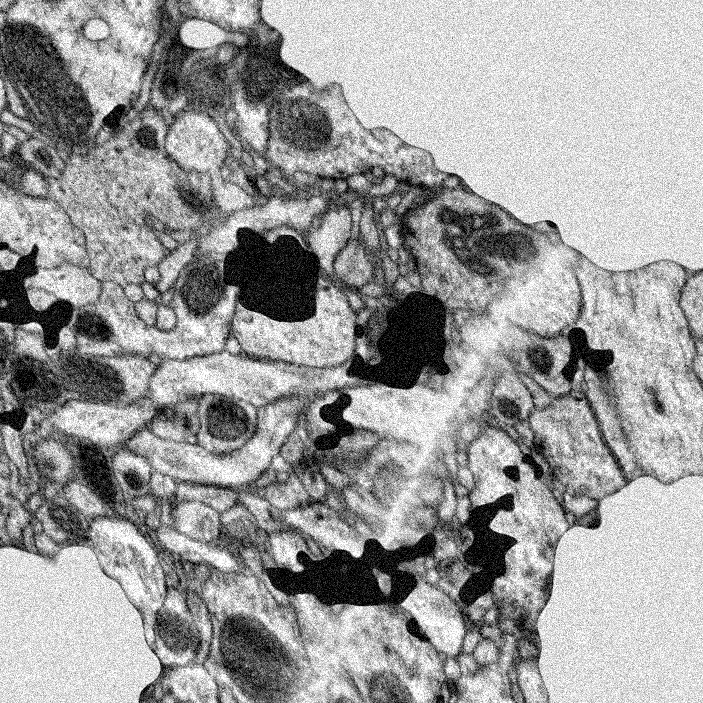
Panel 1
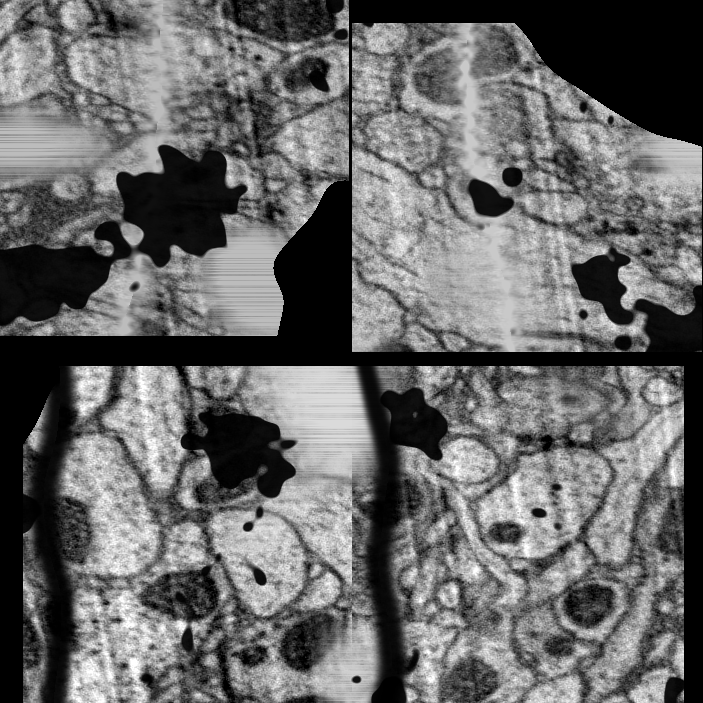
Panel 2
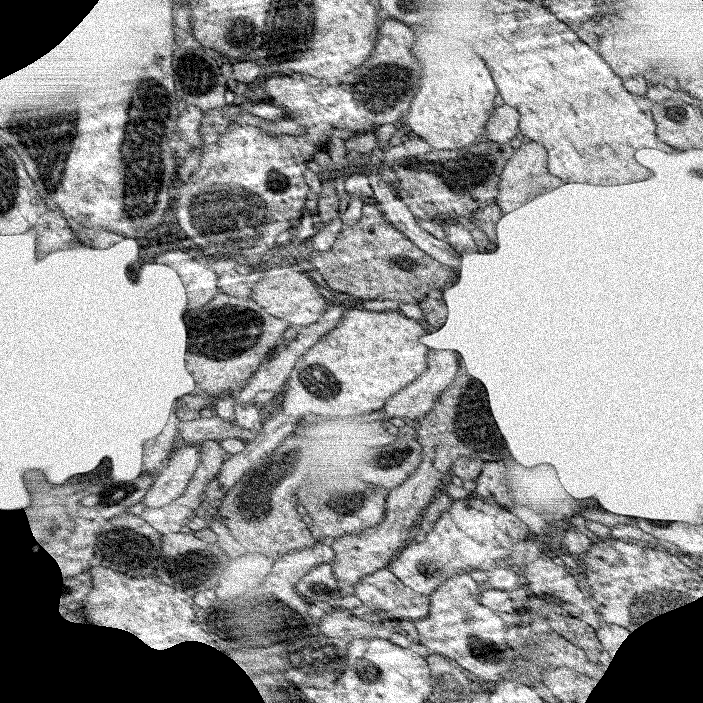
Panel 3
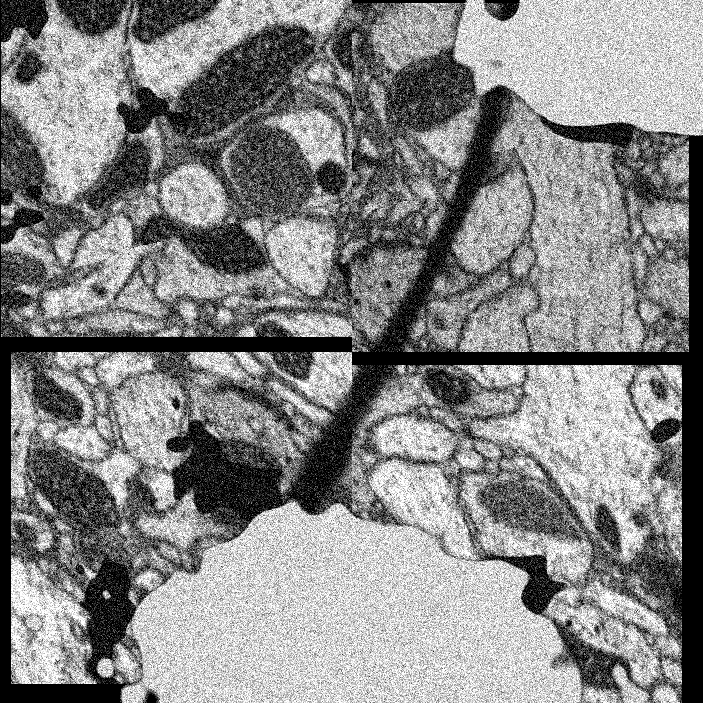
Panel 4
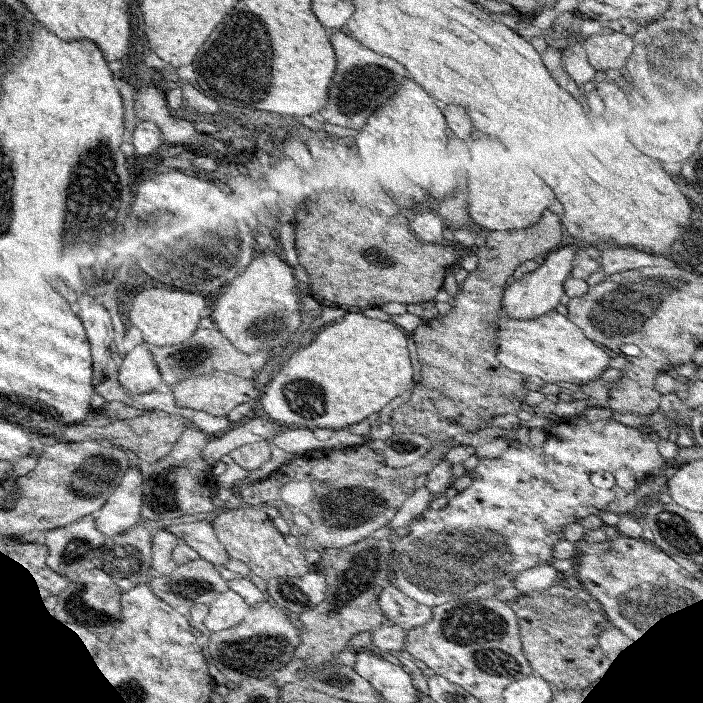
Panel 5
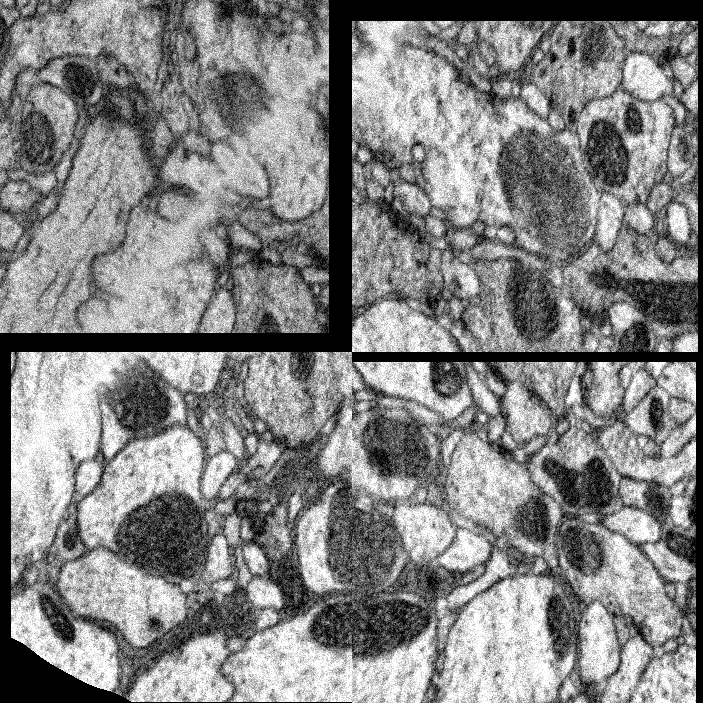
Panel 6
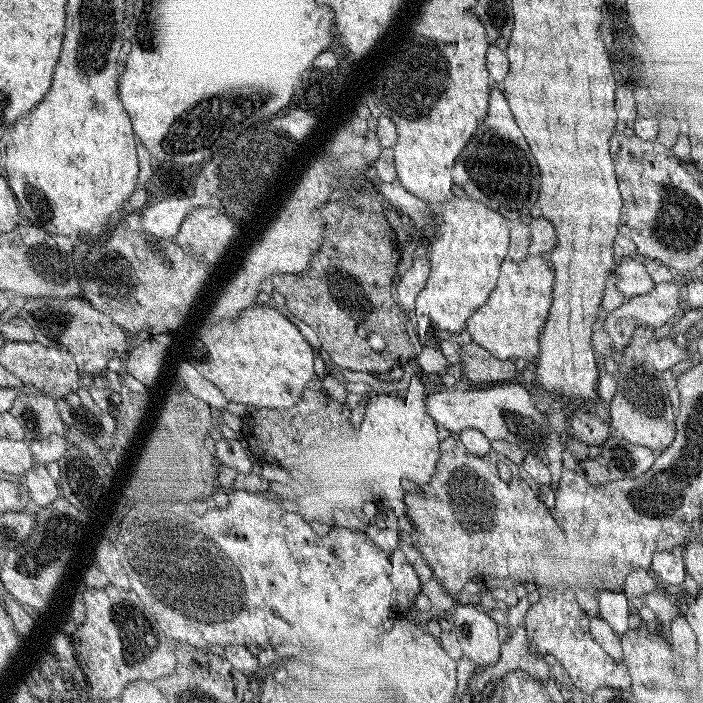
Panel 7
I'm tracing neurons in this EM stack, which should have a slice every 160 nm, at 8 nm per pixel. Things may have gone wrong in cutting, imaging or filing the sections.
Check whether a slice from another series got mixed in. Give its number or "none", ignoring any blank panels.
none

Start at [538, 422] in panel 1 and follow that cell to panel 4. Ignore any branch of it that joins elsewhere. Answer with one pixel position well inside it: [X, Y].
[516, 517]

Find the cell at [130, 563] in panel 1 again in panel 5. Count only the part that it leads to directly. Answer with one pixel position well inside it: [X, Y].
[395, 685]

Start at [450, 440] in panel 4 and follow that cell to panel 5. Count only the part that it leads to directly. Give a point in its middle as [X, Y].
[536, 293]

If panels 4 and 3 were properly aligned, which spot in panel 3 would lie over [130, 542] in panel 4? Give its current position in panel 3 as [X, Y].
[336, 632]

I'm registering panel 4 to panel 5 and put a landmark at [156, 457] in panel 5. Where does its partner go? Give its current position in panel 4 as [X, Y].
[125, 293]

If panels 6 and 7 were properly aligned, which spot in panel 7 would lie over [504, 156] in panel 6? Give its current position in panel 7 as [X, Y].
[229, 580]

